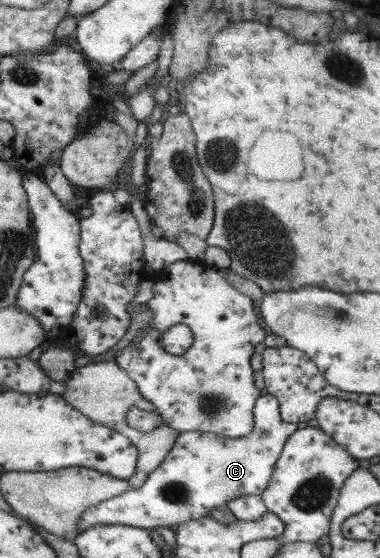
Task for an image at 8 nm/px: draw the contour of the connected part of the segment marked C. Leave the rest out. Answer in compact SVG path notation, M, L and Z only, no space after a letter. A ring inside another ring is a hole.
M267 394L254 405L253 431L247 437L228 439L213 432L183 432L143 486L87 509L80 516L78 534L102 524L146 530L163 526L175 531L179 524L210 516L235 498L263 495L286 441L297 430L295 423L282 420L277 400Z

